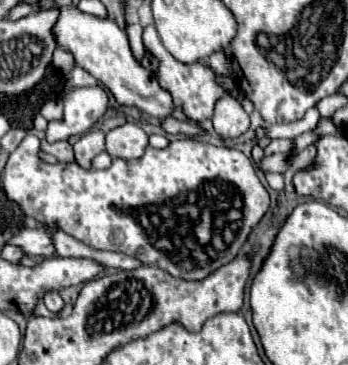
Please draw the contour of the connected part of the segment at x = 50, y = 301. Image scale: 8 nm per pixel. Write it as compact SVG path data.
M46 291L46 293L44 293L44 305L46 305L52 313L58 313L64 303L62 303L62 299L60 299L60 295L58 295L56 291Z

